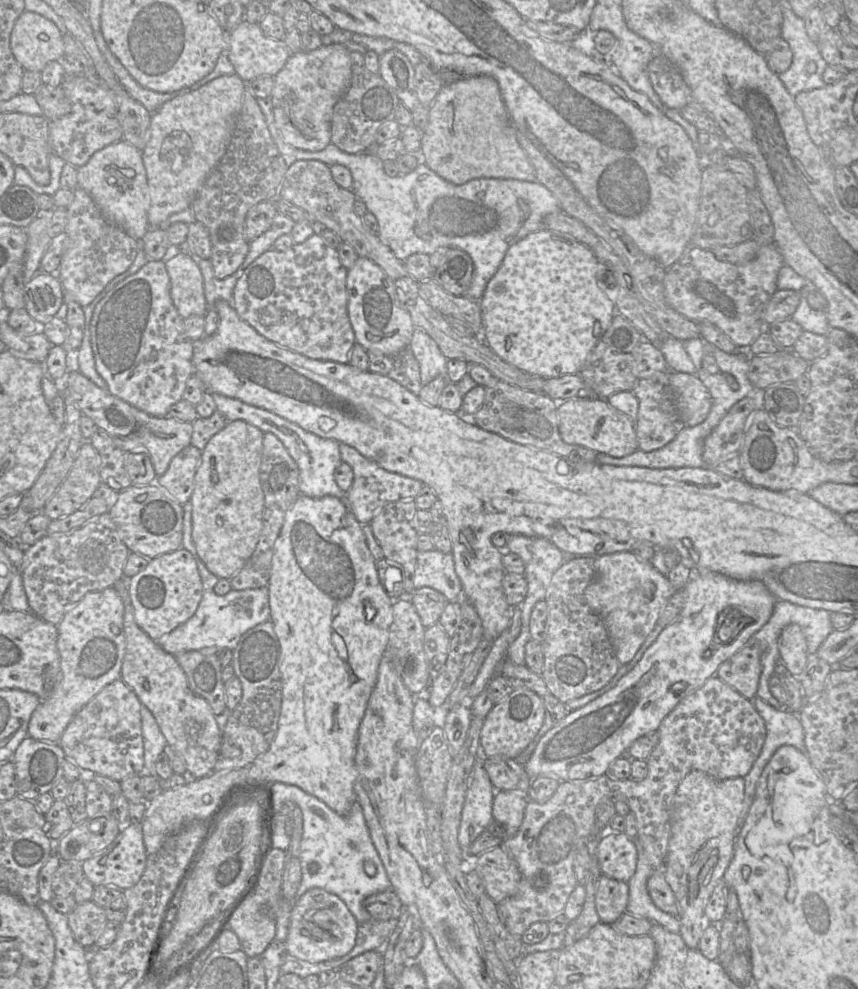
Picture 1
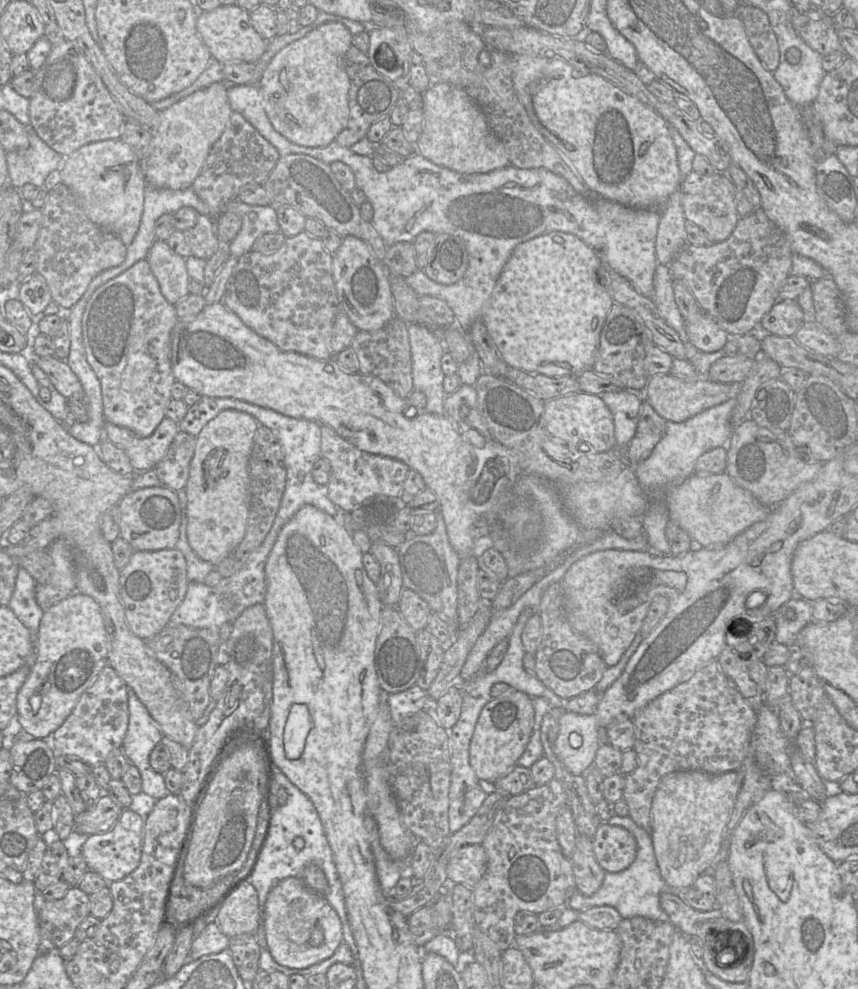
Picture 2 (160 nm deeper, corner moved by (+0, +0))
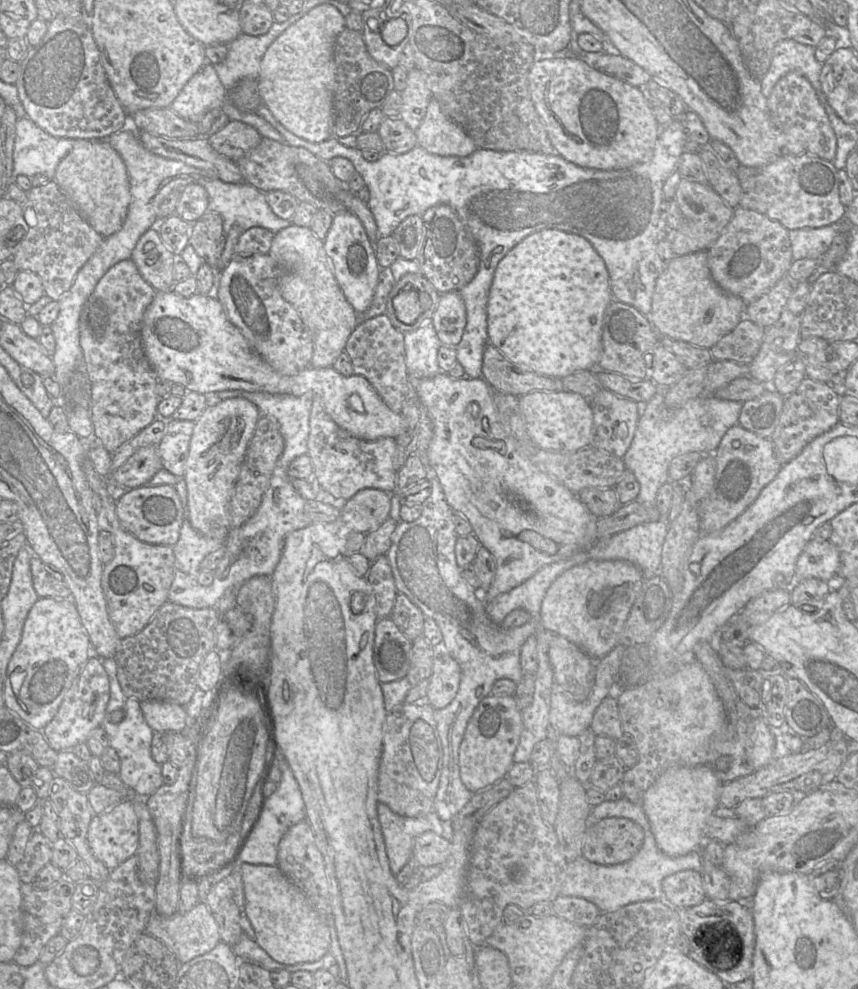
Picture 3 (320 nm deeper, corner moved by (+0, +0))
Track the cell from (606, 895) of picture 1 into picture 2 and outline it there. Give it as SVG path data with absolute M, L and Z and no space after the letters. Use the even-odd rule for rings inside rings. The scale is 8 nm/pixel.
M577 834L574 851L569 860L577 889L585 896L596 893L602 885L605 871L596 860L592 840Z

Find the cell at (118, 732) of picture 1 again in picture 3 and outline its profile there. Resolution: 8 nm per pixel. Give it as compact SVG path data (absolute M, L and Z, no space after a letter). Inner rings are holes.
M91 656L64 695L55 716L42 730L51 748L60 752L70 750L77 744L86 742L89 733L94 728L102 726L109 697L109 679L101 663L101 658Z

